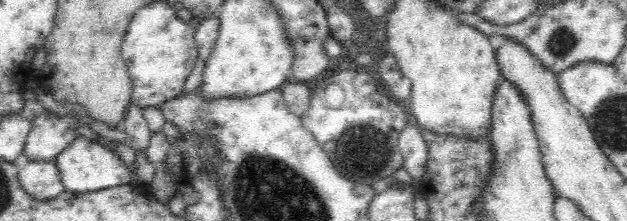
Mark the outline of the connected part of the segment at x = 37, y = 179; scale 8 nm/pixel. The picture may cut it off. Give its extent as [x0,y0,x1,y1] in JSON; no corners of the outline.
[18,160,65,201]

